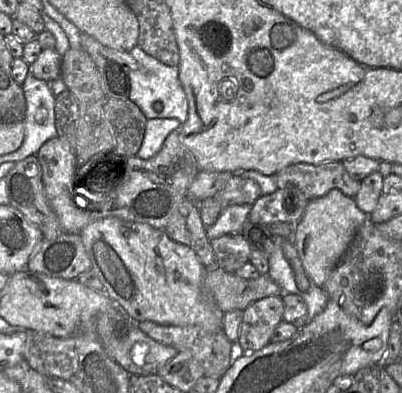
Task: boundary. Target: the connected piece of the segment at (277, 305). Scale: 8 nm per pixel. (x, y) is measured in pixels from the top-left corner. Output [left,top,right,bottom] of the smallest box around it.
[234,296,282,353]

